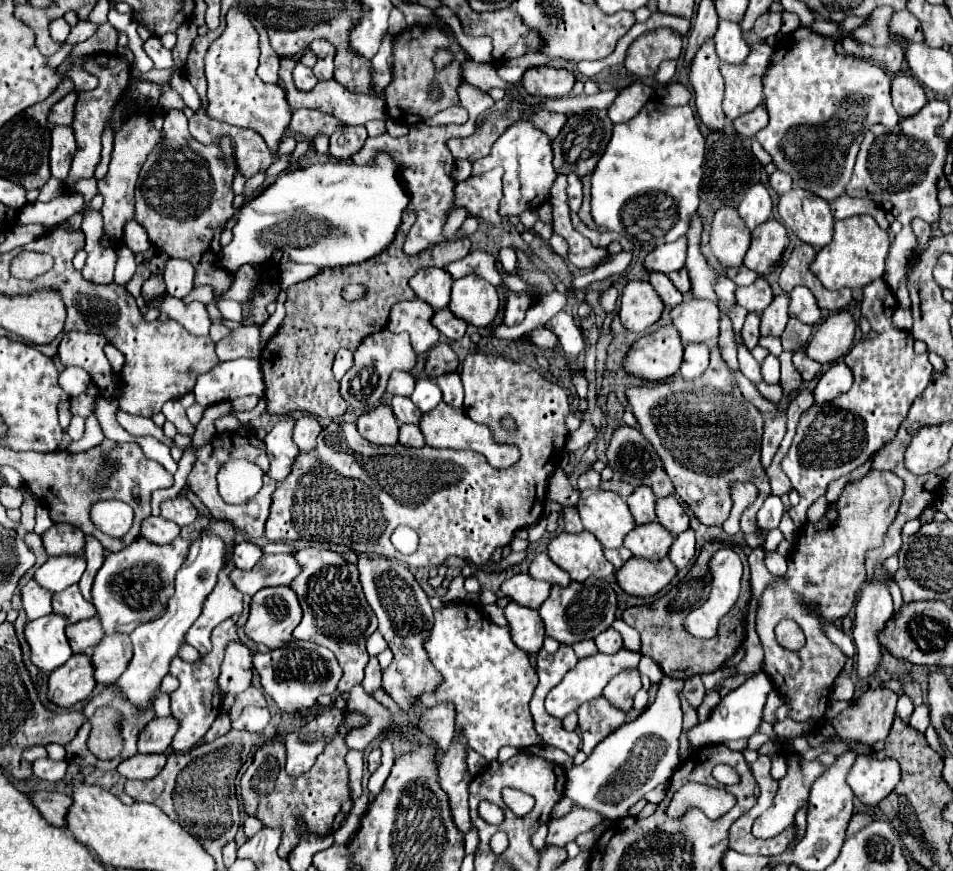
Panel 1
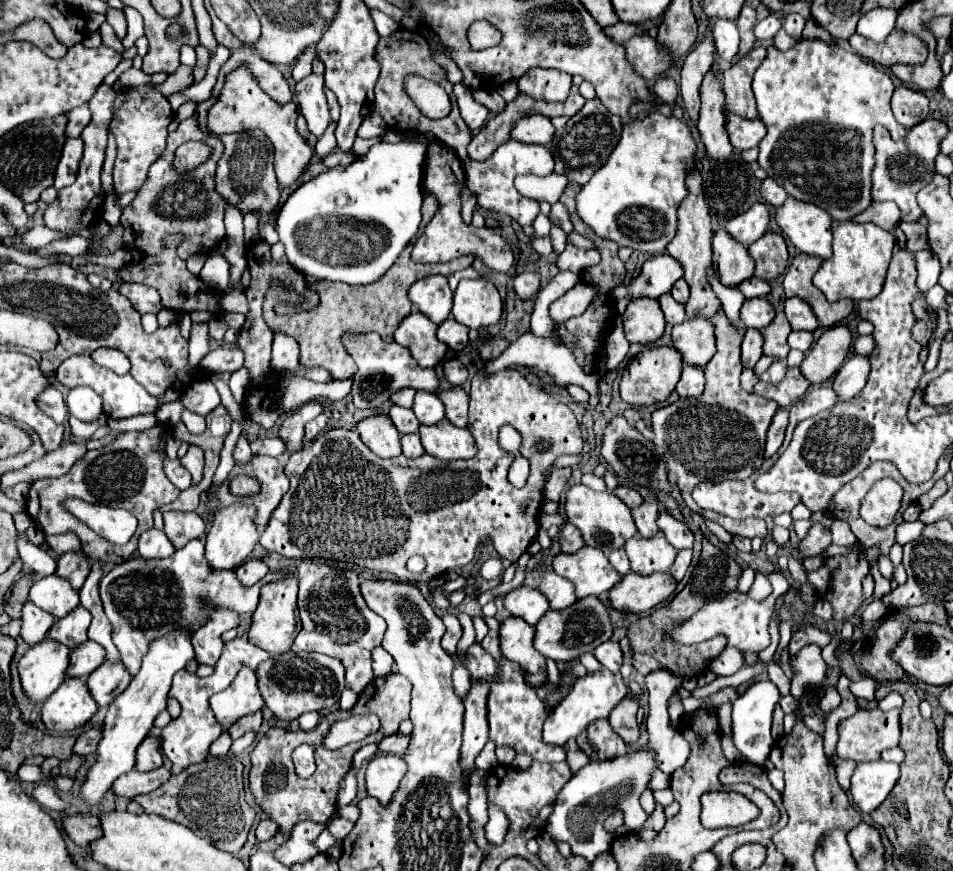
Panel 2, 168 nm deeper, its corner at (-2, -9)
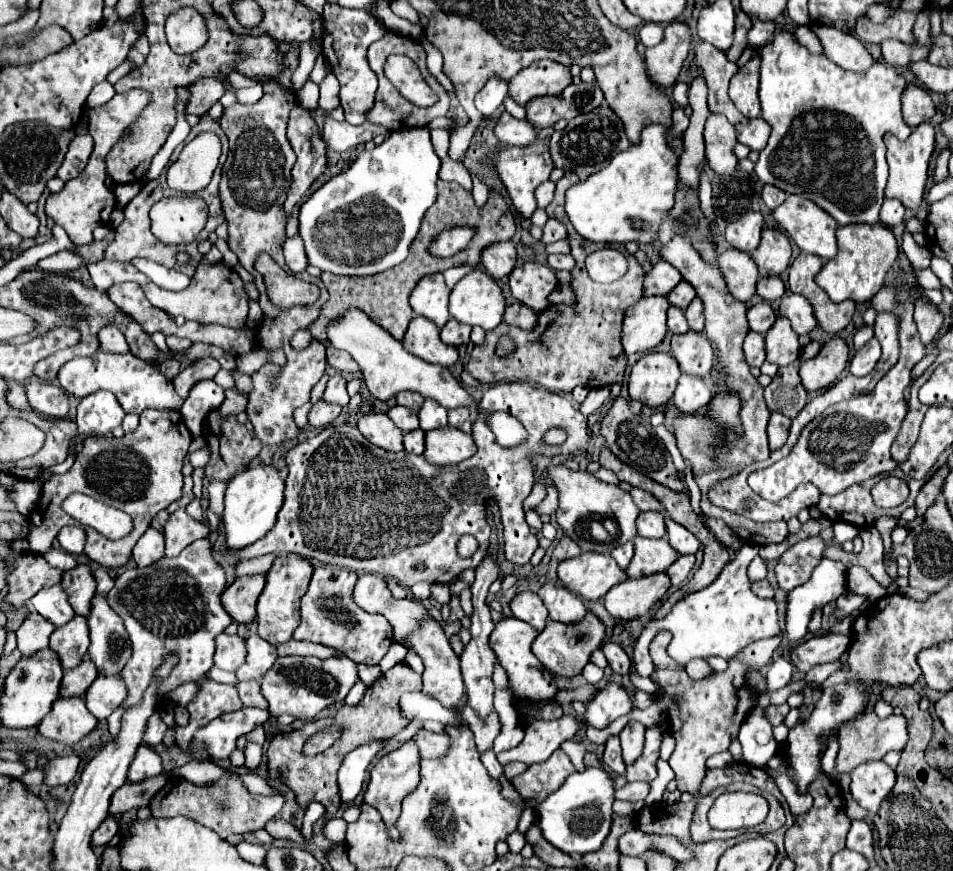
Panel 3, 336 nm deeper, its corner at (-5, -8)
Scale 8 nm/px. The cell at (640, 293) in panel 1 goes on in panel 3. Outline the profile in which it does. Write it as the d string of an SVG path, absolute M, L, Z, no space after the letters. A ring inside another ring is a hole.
M641 297L629 311L625 311L623 319L623 349L625 353L641 353L657 347L667 333L667 309L669 301L665 297Z

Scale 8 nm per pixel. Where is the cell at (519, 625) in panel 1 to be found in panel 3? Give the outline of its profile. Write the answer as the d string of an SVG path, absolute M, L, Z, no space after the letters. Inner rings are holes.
M509 617L509 619L501 619L495 625L495 629L493 629L491 637L489 637L489 645L495 651L499 663L503 665L503 669L507 671L509 687L513 689L513 693L517 697L521 697L521 699L531 699L535 703L541 703L541 701L553 699L559 689L557 689L555 677L531 653L531 643L535 641L535 637L537 637L537 629L535 627L531 627L529 623L525 623L521 619Z

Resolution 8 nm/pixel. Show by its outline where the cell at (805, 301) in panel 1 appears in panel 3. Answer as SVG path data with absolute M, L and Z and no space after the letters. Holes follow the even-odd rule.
M803 295L783 297L781 305L779 305L779 313L791 321L791 327L797 335L811 333L817 325L813 307L809 307L809 301Z

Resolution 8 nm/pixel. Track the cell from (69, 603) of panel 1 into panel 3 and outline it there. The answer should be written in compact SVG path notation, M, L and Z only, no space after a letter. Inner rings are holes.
M75 615L67 625L59 627L51 635L51 649L59 653L63 669L71 669L81 663L89 649L89 625L83 615Z

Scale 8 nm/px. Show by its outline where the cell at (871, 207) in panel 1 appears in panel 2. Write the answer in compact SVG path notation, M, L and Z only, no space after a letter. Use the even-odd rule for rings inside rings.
M872 202L870 208L854 218L854 222L874 222L890 232L900 224L900 212L894 202Z

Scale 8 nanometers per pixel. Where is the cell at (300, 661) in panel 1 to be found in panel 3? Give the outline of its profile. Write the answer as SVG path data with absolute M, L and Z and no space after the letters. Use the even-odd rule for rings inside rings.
M279 657L275 665L263 675L261 693L269 703L271 715L279 717L287 713L303 721L311 721L325 707L343 701L357 679L357 665L349 657Z

